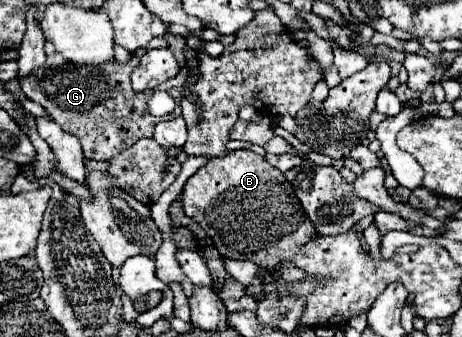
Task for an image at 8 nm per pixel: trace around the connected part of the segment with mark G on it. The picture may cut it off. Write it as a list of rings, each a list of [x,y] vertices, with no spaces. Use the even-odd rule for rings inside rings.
[[[53,54],[43,62],[39,72],[31,72],[31,76],[23,76],[19,82],[21,90],[33,102],[41,104],[65,132],[75,134],[81,140],[85,158],[111,160],[137,140],[153,138],[153,128],[161,120],[181,116],[181,108],[175,108],[175,112],[165,118],[151,116],[147,110],[147,94],[133,92],[119,78],[119,70],[123,68],[131,68],[131,62],[111,62],[99,68],[75,68],[75,64],[63,60],[63,56]]]

